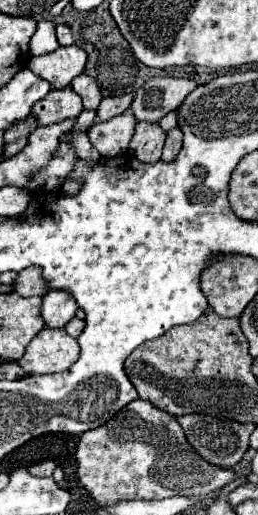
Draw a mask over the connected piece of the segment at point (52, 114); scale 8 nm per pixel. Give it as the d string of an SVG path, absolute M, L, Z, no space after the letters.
M66 86L64 90L50 90L40 102L32 106L30 116L36 118L38 126L50 126L66 118L76 118L84 110L80 96Z

